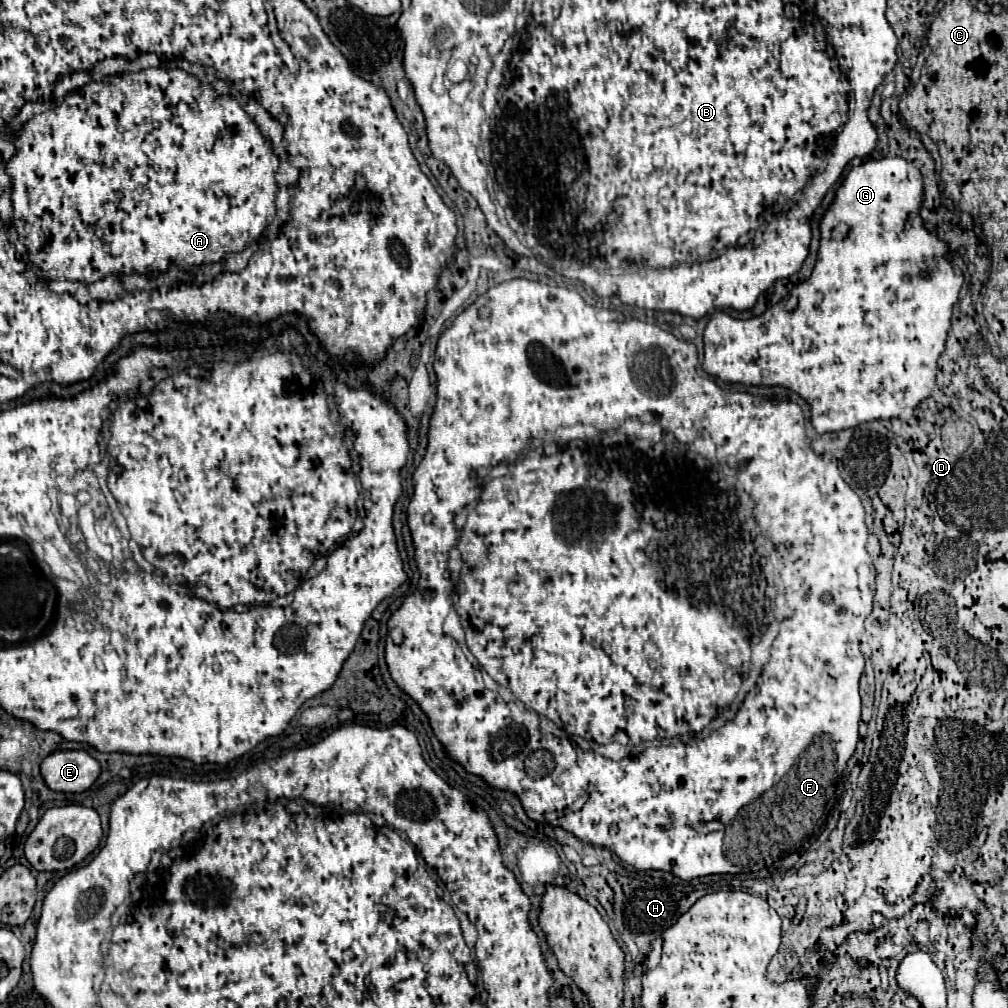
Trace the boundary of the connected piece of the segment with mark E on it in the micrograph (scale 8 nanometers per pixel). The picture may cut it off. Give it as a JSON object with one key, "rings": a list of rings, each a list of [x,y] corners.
{"rings":[[[56,751],[42,765],[42,777],[52,791],[82,793],[100,775],[100,765],[86,751]]]}

